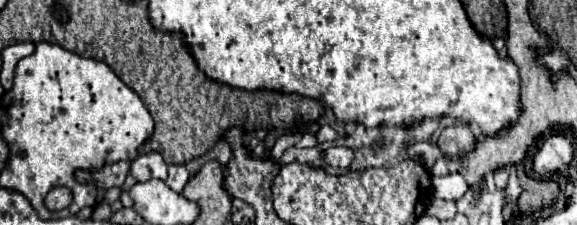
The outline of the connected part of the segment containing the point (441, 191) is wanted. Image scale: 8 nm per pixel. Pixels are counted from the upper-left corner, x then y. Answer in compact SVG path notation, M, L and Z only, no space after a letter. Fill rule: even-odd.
M454 172L446 176L432 176L432 190L436 198L458 200L468 192L468 184L458 172Z

